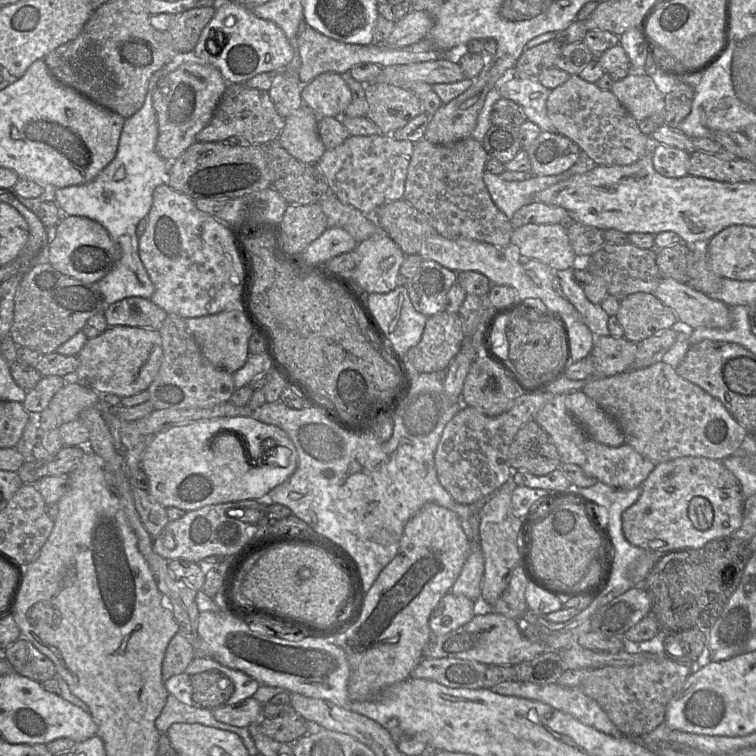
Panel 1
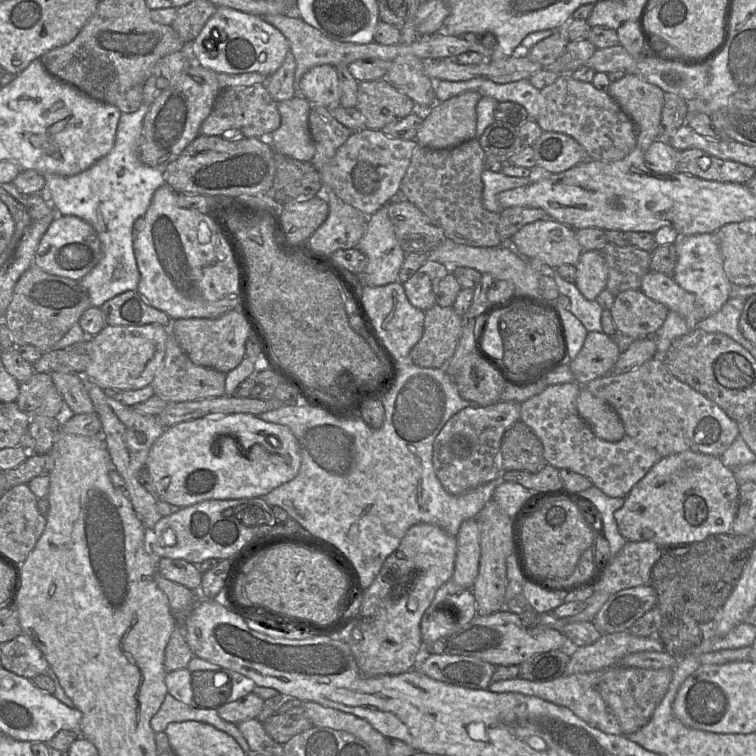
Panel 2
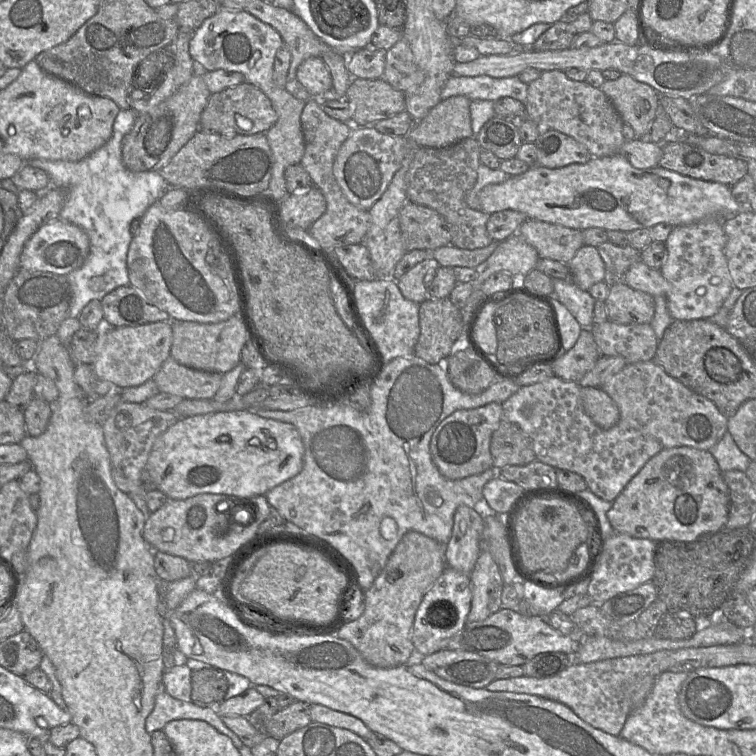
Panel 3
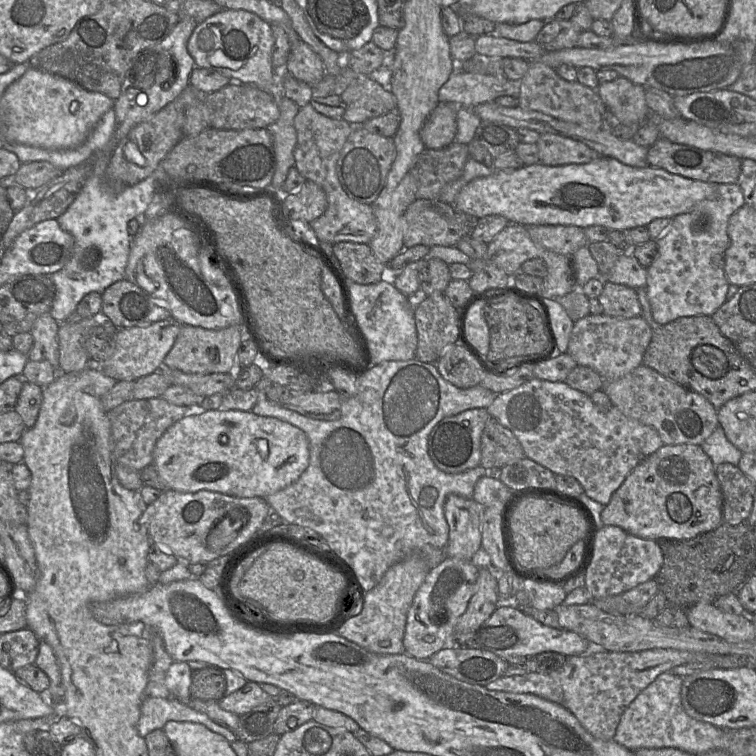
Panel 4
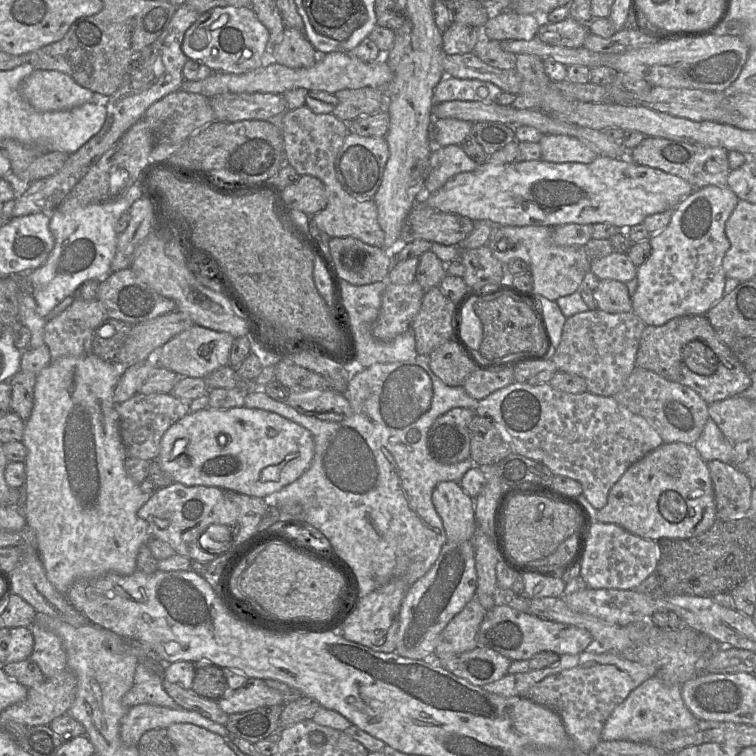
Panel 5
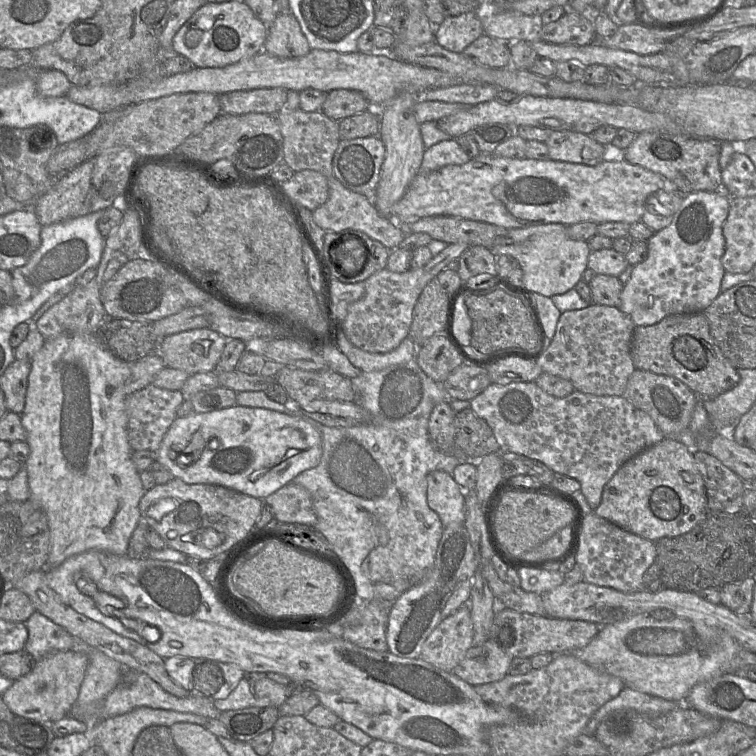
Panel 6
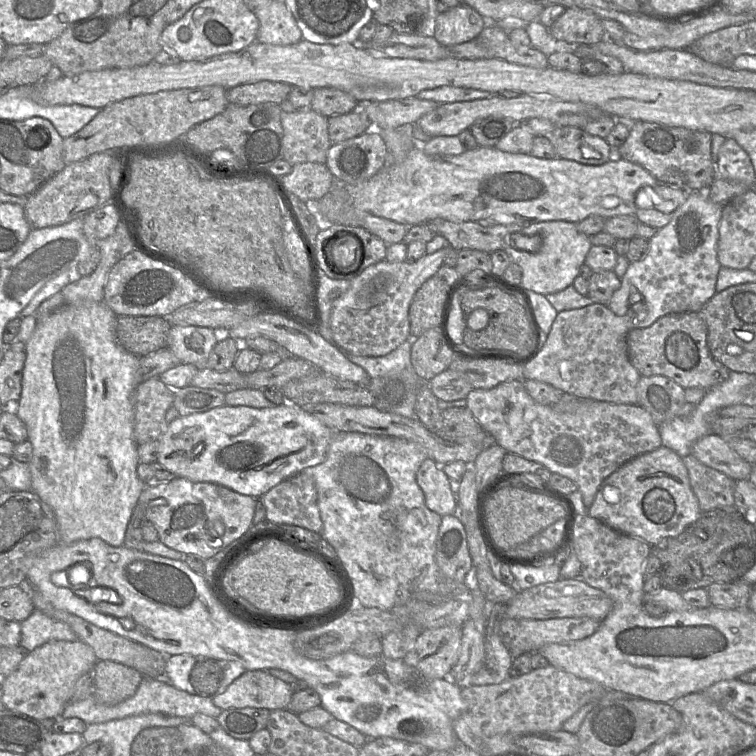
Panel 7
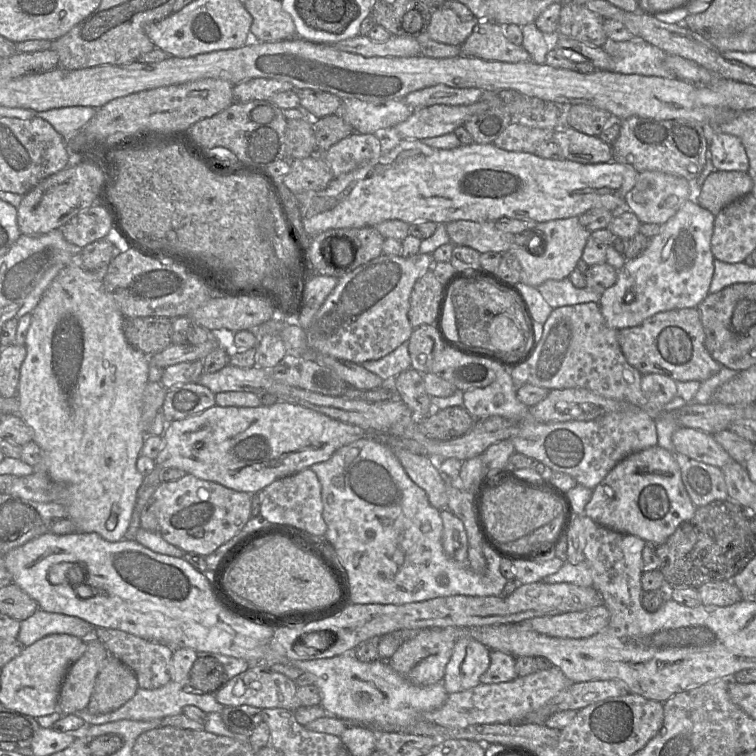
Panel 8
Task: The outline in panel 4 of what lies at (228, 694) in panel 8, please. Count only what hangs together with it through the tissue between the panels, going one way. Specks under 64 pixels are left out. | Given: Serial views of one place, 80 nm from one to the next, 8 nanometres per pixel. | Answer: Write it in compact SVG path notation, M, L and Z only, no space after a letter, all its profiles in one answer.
M248 681L241 689L225 696L219 706L225 710L241 716L255 707L273 700L258 683Z

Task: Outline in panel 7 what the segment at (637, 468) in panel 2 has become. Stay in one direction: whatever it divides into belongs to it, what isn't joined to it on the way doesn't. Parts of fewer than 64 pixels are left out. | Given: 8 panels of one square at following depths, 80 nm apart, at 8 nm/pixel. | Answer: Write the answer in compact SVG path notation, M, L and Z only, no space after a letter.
M525 380L500 383L490 389L473 389L466 397L468 409L482 428L509 453L541 463L552 473L574 481L587 508L602 481L633 457L661 446L658 425L638 404L617 404L590 398L571 412L558 412L537 403L528 394Z

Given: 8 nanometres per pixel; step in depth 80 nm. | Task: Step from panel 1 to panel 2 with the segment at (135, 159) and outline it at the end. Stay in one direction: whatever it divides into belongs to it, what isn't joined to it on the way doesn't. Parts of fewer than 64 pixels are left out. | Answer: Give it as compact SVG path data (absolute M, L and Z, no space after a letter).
M142 103L132 113L122 113L116 131L116 140L111 151L95 162L91 167L72 176L60 176L53 173L41 173L46 179L48 198L58 215L73 215L88 222L96 230L101 242L101 258L95 267L79 280L90 297L92 306L100 307L107 300L129 290L137 290L140 272L134 254L134 222L143 217L149 208L154 192L166 184L163 171L144 164L138 156L138 147L143 128L143 120L150 105Z

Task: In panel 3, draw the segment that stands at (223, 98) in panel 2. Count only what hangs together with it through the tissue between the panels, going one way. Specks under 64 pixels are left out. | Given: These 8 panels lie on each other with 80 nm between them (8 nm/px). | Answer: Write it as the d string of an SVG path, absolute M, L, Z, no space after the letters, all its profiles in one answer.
M244 82L210 95L201 114L200 129L226 136L266 134L277 120L277 112L267 95L256 86Z

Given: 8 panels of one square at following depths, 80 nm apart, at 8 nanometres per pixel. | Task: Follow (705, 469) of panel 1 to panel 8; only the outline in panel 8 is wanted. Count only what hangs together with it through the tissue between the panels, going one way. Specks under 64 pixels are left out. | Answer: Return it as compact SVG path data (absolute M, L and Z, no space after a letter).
M656 445L634 452L618 462L592 490L584 515L601 526L657 545L682 522L691 519L695 510L673 453Z

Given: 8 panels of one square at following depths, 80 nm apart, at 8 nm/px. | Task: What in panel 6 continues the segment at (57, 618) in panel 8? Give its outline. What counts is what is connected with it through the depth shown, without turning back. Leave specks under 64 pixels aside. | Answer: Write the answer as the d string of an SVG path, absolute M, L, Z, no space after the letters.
M35 611L24 624L28 629L24 650L35 661L54 652L74 650L74 640L77 639L38 611Z

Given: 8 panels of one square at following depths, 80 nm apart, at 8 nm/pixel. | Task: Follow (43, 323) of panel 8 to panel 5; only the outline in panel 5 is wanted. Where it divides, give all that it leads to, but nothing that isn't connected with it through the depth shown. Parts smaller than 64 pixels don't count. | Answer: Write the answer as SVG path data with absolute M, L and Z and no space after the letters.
M95 354L85 356L66 356L54 359L41 372L36 375L34 386L34 403L30 417L25 421L22 443L27 448L24 461L26 470L26 503L22 512L26 518L27 525L34 531L37 550L48 580L54 588L66 597L71 585L78 579L95 578L107 573L130 575L137 570L137 554L143 545L147 545L152 537L149 532L148 523L140 518L138 510L150 498L144 494L140 484L136 483L126 472L125 461L127 459L124 444L121 439L116 404L113 401L113 390L122 374L122 369L115 363L107 362Z

